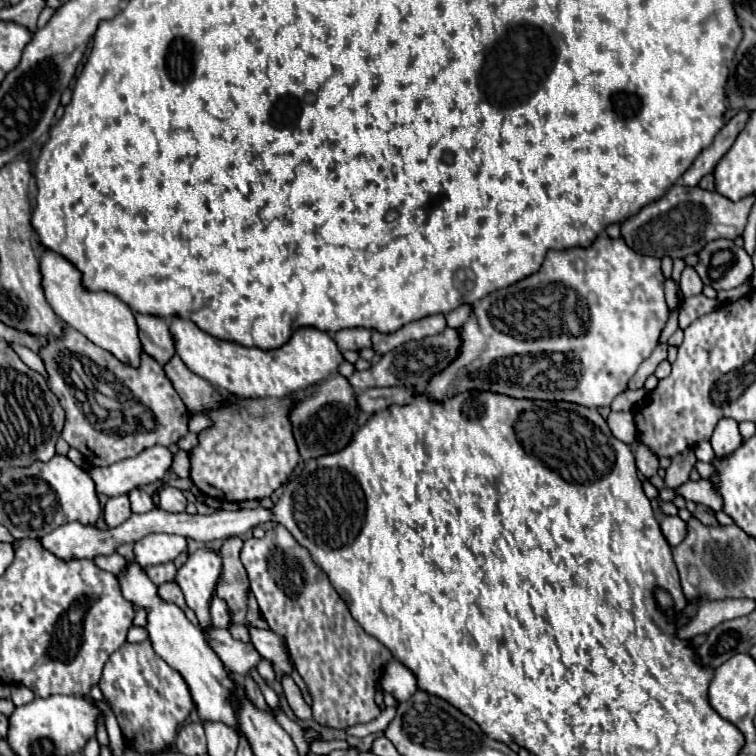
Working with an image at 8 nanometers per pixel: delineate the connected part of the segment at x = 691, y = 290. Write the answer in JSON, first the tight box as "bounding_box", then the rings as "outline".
{"bounding_box":[679,267,703,297],"outline":[[[693,267],[683,269],[681,279],[679,279],[679,287],[681,287],[683,297],[699,295],[703,291],[703,283],[701,283],[701,279],[699,279],[699,275],[697,275],[697,271]]]}

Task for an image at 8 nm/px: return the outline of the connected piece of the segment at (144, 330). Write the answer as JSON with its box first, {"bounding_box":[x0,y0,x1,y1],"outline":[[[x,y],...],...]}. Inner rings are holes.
{"bounding_box":[135,315,175,365],"outline":[[[135,315],[139,319],[139,335],[143,335],[143,347],[147,355],[167,365],[175,357],[175,339],[169,331],[169,321],[153,315]]]}

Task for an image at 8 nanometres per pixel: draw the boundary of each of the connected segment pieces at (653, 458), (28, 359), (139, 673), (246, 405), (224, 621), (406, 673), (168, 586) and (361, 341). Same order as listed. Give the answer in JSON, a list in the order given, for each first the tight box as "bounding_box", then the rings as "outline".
[{"bounding_box":[635,443,659,477],"outline":[[[637,443],[635,447],[635,461],[637,461],[637,469],[643,473],[643,477],[651,477],[657,473],[659,469],[659,457],[643,443]]]},{"bounding_box":[11,345,49,377],"outline":[[[11,345],[11,347],[13,347],[13,351],[21,357],[21,361],[23,361],[27,367],[39,371],[43,377],[49,377],[47,371],[45,371],[45,365],[43,365],[43,361],[41,361],[39,355],[35,355],[33,351],[29,351],[27,347],[21,347],[21,345]]]},{"bounding_box":[99,641,195,751],"outline":[[[149,641],[121,645],[105,663],[99,687],[121,725],[127,745],[137,751],[163,751],[163,747],[175,741],[179,727],[195,711],[185,679],[155,655]]]},{"bounding_box":[189,395,299,503],"outline":[[[227,395],[227,397],[233,399],[233,405],[209,413],[209,417],[211,417],[213,423],[215,423],[215,427],[211,427],[211,429],[207,429],[207,431],[201,431],[201,433],[199,433],[199,445],[189,453],[189,459],[191,459],[191,479],[193,479],[193,483],[199,487],[199,491],[201,491],[203,495],[215,497],[215,499],[219,499],[219,501],[235,501],[235,503],[241,503],[241,501],[249,501],[249,499],[257,499],[257,501],[267,499],[267,497],[271,497],[271,493],[273,493],[275,489],[279,489],[279,487],[287,481],[287,477],[293,473],[293,469],[295,469],[297,463],[299,463],[299,451],[297,451],[295,439],[293,439],[293,435],[291,435],[291,425],[287,423],[287,403],[291,403],[293,397],[281,399],[281,401],[271,401],[271,399],[241,399],[241,401],[237,401],[237,399],[231,397],[231,395]]]},{"bounding_box":[211,597,231,629],"outline":[[[215,597],[211,601],[211,619],[213,619],[215,627],[223,627],[223,629],[229,627],[229,623],[231,623],[231,609],[229,609],[225,599]]]},{"bounding_box":[381,659,417,701],"outline":[[[393,659],[383,671],[381,687],[383,691],[391,693],[397,701],[407,701],[417,691],[417,679],[405,665]]]},{"bounding_box":[159,583,185,609],"outline":[[[163,583],[163,585],[159,585],[159,597],[179,605],[181,609],[185,609],[185,597],[183,597],[183,591],[179,589],[177,583]]]},{"bounding_box":[335,329,371,351],"outline":[[[343,329],[335,333],[335,343],[339,345],[341,351],[361,351],[361,349],[371,349],[371,331],[367,329]]]}]

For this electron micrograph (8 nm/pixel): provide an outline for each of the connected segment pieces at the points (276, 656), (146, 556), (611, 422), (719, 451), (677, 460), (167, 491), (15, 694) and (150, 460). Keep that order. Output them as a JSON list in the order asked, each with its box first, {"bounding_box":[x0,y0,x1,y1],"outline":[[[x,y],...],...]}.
[{"bounding_box":[249,627,293,681],"outline":[[[249,627],[249,633],[259,655],[273,665],[277,681],[281,681],[285,675],[291,675],[293,663],[283,637],[279,637],[269,629],[253,629],[253,627]]]},{"bounding_box":[135,533,187,567],"outline":[[[151,533],[135,543],[135,559],[143,567],[175,561],[177,555],[185,551],[187,551],[187,541],[181,535]]]},{"bounding_box":[607,413,637,443],"outline":[[[611,413],[607,417],[607,425],[611,433],[623,443],[633,443],[637,439],[637,427],[635,427],[633,413]]]},{"bounding_box":[711,419,743,455],"outline":[[[721,419],[713,431],[711,447],[715,455],[729,455],[743,441],[739,433],[739,423],[735,419]]]},{"bounding_box":[665,451,695,489],"outline":[[[683,451],[679,455],[675,455],[671,459],[671,465],[669,469],[665,471],[665,485],[671,487],[671,489],[677,489],[679,485],[687,483],[689,481],[689,473],[695,465],[695,453],[693,451]]]},{"bounding_box":[159,487,187,513],"outline":[[[165,487],[161,493],[159,493],[159,505],[161,509],[169,511],[169,513],[183,513],[185,511],[185,505],[187,505],[187,499],[183,495],[183,491],[175,489],[175,487]]]},{"bounding_box":[11,685,35,707],"outline":[[[11,685],[11,699],[13,699],[13,703],[15,703],[17,707],[21,707],[21,705],[31,703],[31,701],[35,699],[35,695],[33,695],[31,689],[27,689],[27,687],[23,687],[23,685]]]},{"bounding_box":[89,447,173,495],"outline":[[[149,447],[137,457],[123,459],[111,467],[91,467],[89,475],[97,485],[97,493],[123,495],[133,487],[159,483],[173,465],[173,451],[167,447]]]}]

